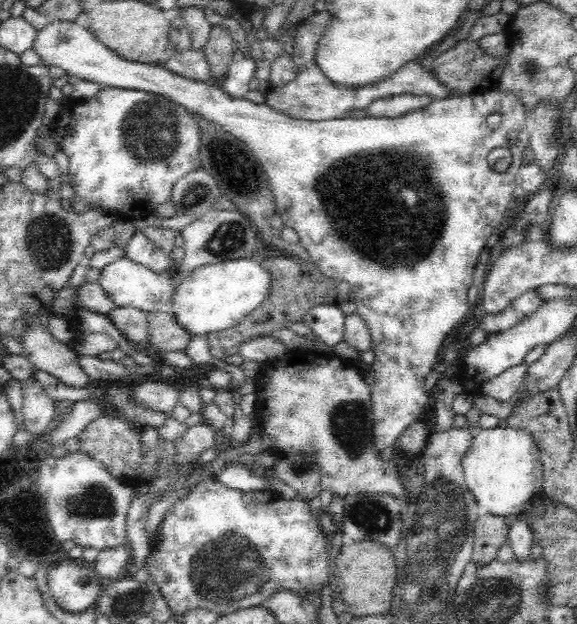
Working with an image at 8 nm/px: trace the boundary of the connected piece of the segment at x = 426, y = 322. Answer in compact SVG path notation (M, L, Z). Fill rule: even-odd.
M50 21L40 31L37 31L37 37L32 43L32 49L38 53L43 65L49 67L60 67L66 74L79 77L98 83L101 87L131 89L136 91L149 91L150 93L160 94L178 105L185 107L188 111L194 114L200 114L204 119L213 121L213 123L221 126L221 129L240 140L245 146L250 148L253 157L256 158L263 171L268 177L268 183L275 201L275 208L282 218L283 225L296 230L300 243L300 255L310 259L311 262L326 276L340 281L346 282L351 289L351 298L356 304L356 313L362 316L362 319L369 327L371 335L371 349L374 353L374 363L371 365L372 373L372 414L373 414L373 444L379 451L396 447L402 433L410 427L414 422L419 422L420 415L424 413L426 407L431 403L429 388L426 383L426 377L440 366L438 365L438 353L440 347L446 339L446 335L460 325L468 311L470 311L471 303L468 303L468 289L472 282L472 273L479 261L481 252L487 246L488 237L495 232L498 224L502 221L504 213L510 207L510 201L514 200L518 195L518 185L516 178L518 171L523 166L522 150L527 142L527 131L525 129L526 110L524 104L520 102L520 98L512 92L500 90L494 86L490 89L484 89L481 92L475 92L468 97L450 96L449 98L432 100L426 107L411 111L402 117L387 118L387 117L365 117L365 118L344 118L344 119L327 119L326 121L308 121L305 119L294 119L288 115L284 115L279 111L273 110L267 103L255 104L252 101L236 99L230 97L227 93L221 90L219 84L213 82L204 84L198 80L186 79L186 76L176 75L162 66L162 64L147 64L131 62L127 59L122 59L116 52L110 50L104 44L99 43L92 32L86 27L82 21ZM498 113L501 117L501 122L497 129L492 129L488 126L488 117ZM515 131L521 143L516 147L512 147L508 143L508 133ZM496 147L511 148L512 164L504 173L497 173L492 170L488 163L488 153Z

